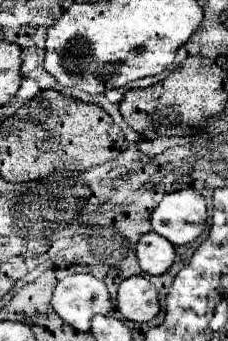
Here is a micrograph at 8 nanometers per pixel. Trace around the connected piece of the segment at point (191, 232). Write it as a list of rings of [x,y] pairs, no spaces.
[[[181,189],[165,195],[151,215],[153,231],[173,245],[185,245],[195,241],[203,233],[205,223],[205,199],[195,189]]]

